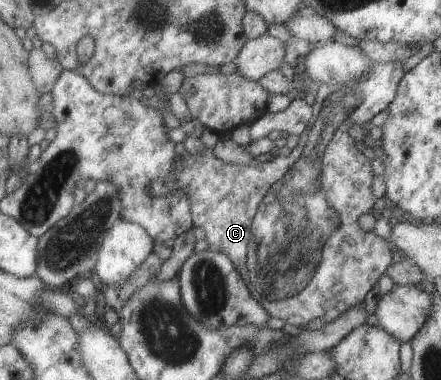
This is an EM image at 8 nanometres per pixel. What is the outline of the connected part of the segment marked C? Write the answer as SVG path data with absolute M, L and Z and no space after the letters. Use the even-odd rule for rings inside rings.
M399 59L385 63L373 61L361 79L345 84L319 85L315 102L311 105L311 116L299 135L301 148L307 132L319 118L329 123L313 147L316 159L306 174L292 171L295 148L286 157L277 156L249 166L221 162L214 155L212 147L207 147L201 154L177 152L173 158L173 170L167 176L147 184L153 196L173 193L175 190L185 192L189 198L192 224L205 232L204 240L208 249L228 256L239 276L247 283L251 296L269 316L283 320L284 324L303 327L313 318L326 323L335 320L345 310L360 304L373 284L385 274L386 268L395 261L396 255L386 241L373 232L364 232L357 224L361 214L371 214L373 209L376 199L371 193L374 174L370 160L355 147L348 130L351 124L361 125L381 110L386 110L395 96L398 80L403 76L402 63Z

